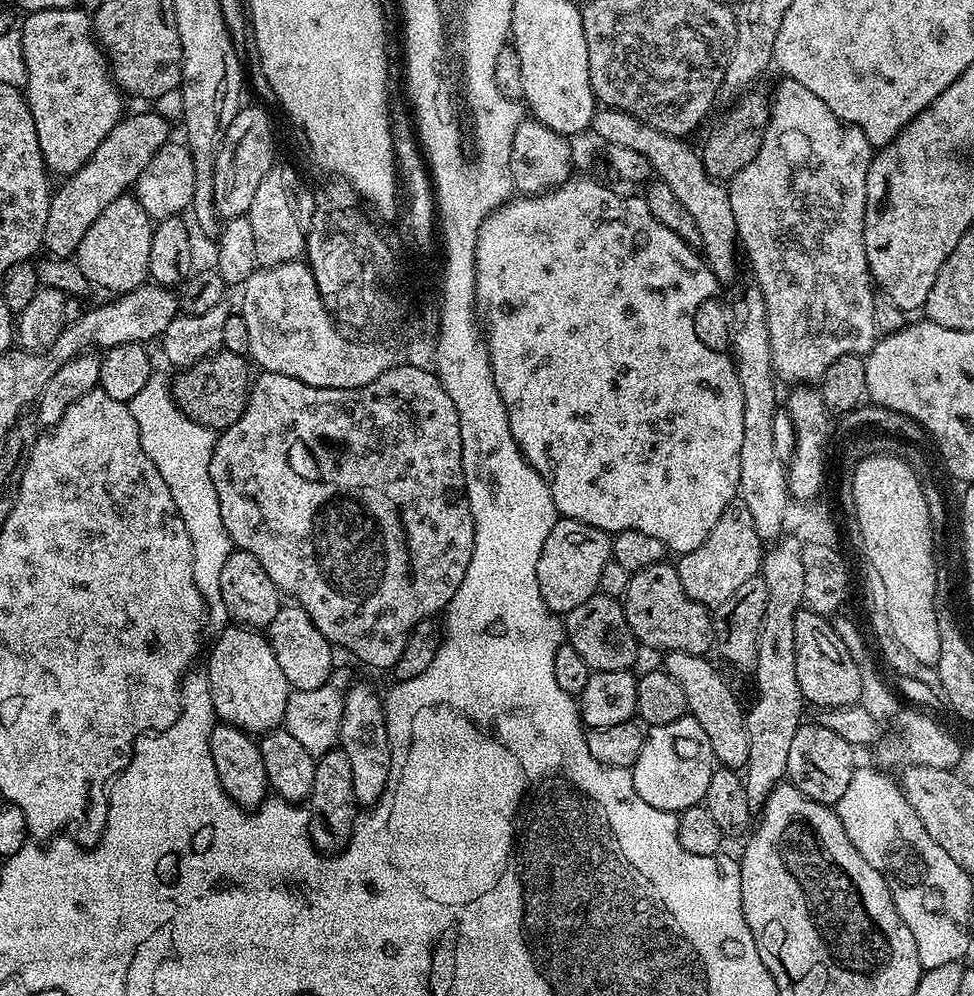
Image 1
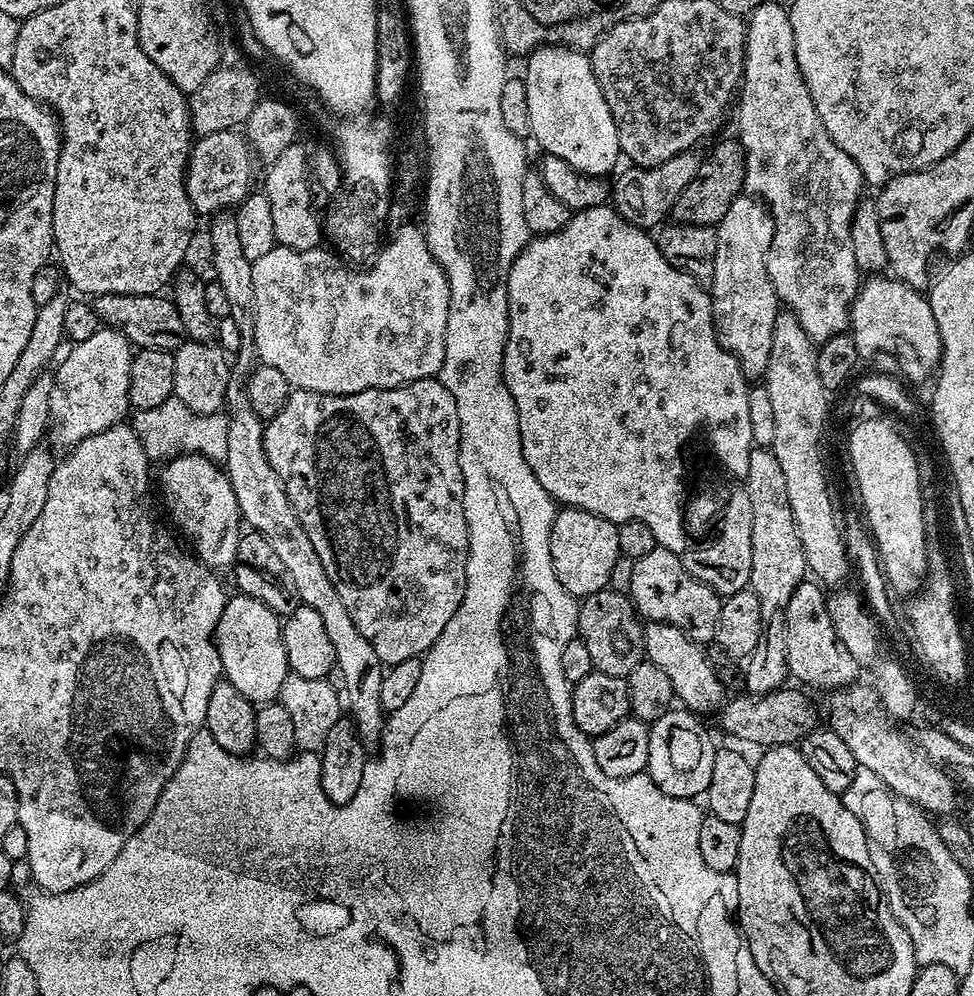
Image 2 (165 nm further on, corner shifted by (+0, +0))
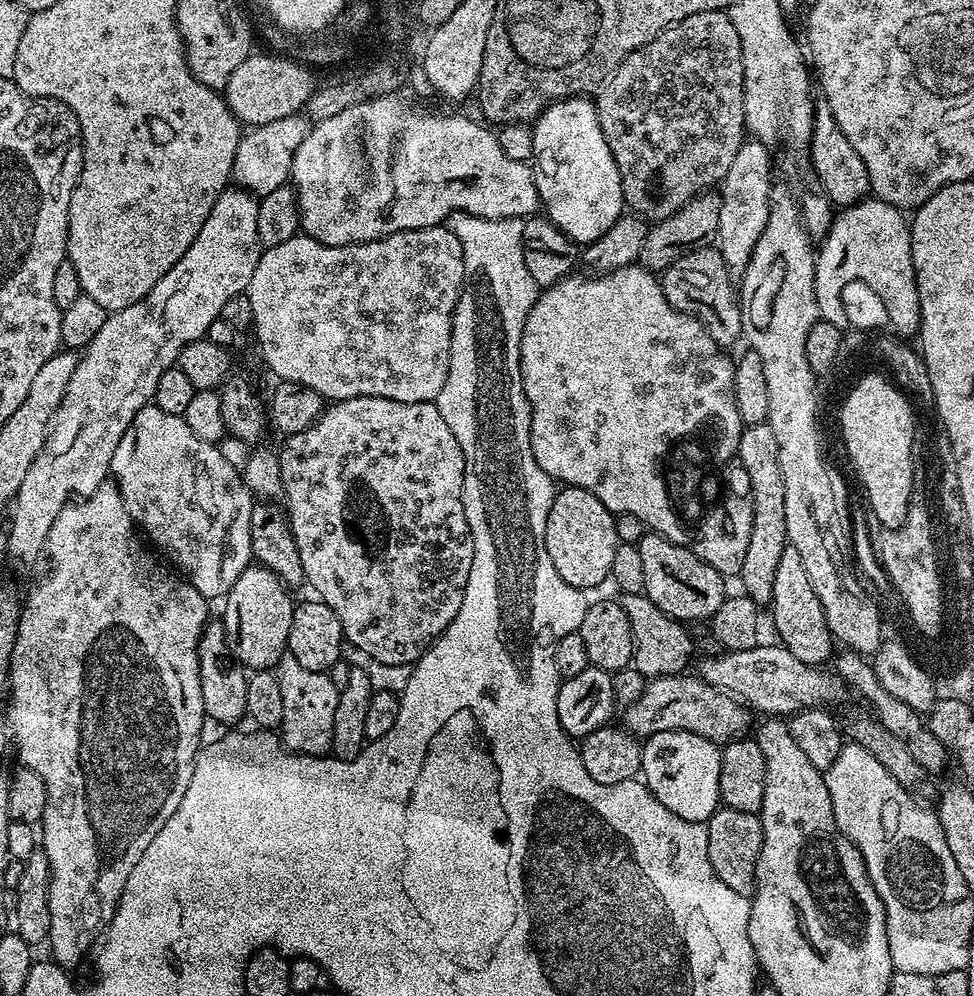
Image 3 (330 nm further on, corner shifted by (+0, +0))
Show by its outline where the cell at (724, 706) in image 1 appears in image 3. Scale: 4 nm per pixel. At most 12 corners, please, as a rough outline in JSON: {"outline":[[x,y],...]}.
{"outline":[[644,594],[619,597],[645,678],[685,671],[691,631]]}

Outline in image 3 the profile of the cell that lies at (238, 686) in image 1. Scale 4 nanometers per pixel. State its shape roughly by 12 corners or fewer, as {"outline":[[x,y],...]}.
{"outline":[[249,566],[223,597],[226,642],[252,672],[286,655],[293,593]]}

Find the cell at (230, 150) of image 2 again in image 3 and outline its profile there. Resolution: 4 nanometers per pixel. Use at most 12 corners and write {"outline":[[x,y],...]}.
{"outline":[[309,121],[249,127],[231,179],[257,197],[285,187]]}

